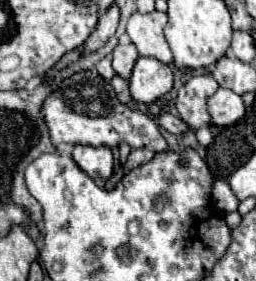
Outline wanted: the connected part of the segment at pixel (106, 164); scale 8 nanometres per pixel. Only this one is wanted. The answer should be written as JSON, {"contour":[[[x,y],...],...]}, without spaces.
{"contour":[[[76,145],[72,151],[72,159],[92,179],[108,179],[114,169],[114,155],[112,155],[110,147]]]}

